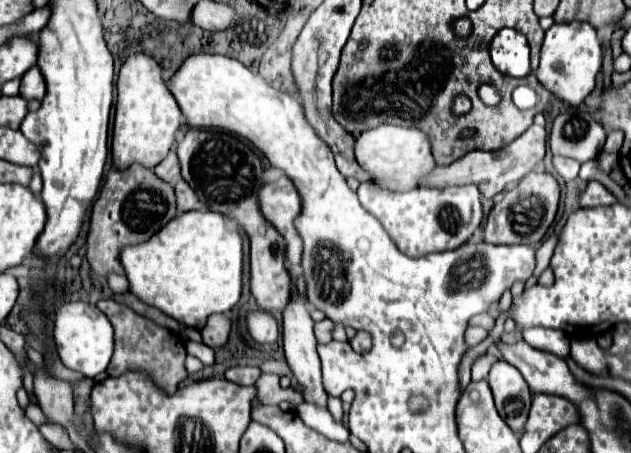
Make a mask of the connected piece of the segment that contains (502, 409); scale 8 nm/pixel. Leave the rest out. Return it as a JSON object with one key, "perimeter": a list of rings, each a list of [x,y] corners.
{"perimeter":[[[499,360],[489,372],[489,386],[499,416],[509,424],[511,430],[517,432],[525,424],[533,400],[533,394],[527,382],[523,380],[521,372],[509,362]]]}

